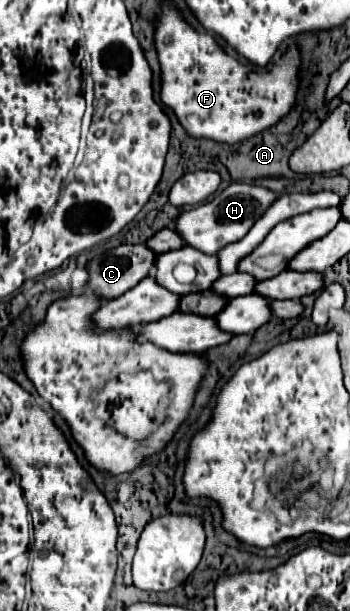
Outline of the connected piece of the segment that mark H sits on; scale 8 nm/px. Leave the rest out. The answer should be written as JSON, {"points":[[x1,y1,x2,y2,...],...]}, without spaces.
{"points":[[230,184,226,190,214,196,212,202,200,204,192,210,184,210,180,216,176,216,172,228,174,232,180,234,186,246,198,248,200,252,206,254,216,254,222,246,240,240,274,200,276,194,266,188,252,186,252,184]]}

